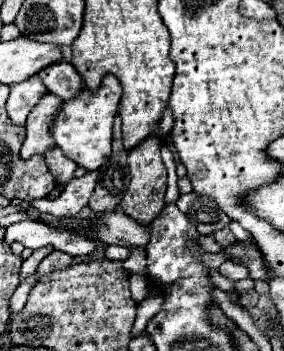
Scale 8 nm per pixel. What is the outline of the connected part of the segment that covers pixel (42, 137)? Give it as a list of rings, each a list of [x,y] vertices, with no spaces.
[[[48,94],[32,108],[26,122],[26,140],[20,152],[24,158],[30,158],[34,154],[44,156],[48,150],[54,148],[54,140],[48,128],[50,120],[54,120],[54,112],[58,112],[58,104],[62,104],[62,100],[58,100],[58,96],[54,94]]]

